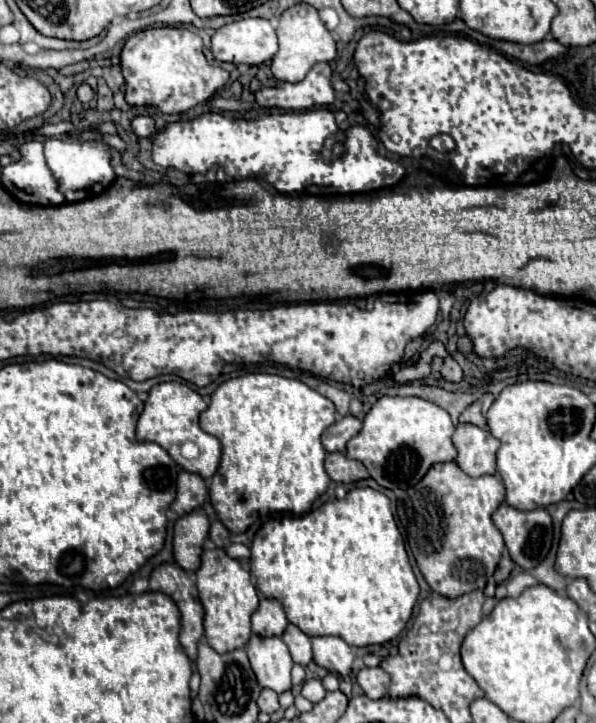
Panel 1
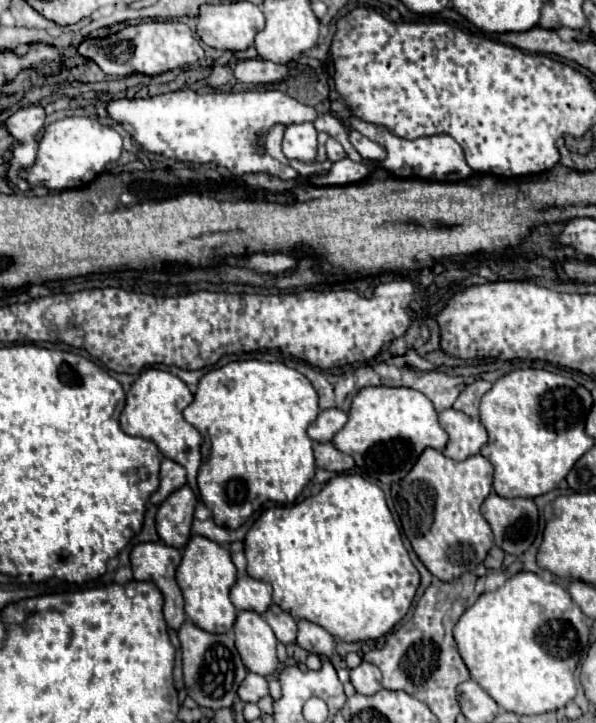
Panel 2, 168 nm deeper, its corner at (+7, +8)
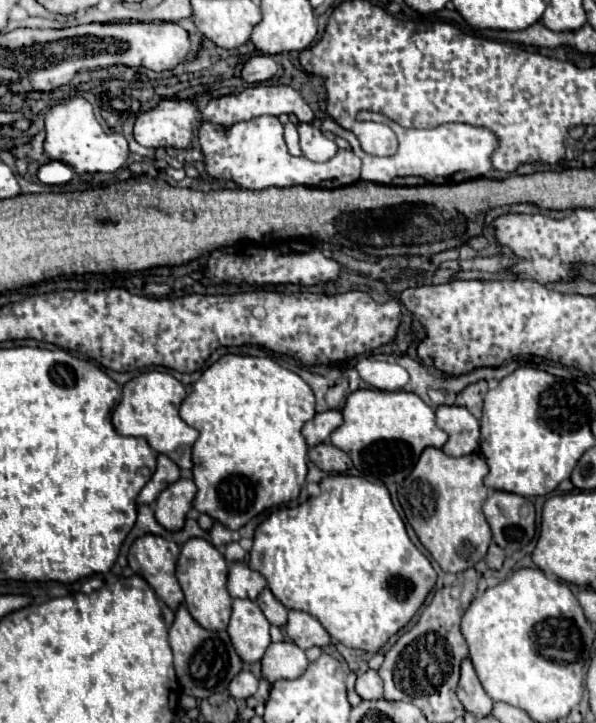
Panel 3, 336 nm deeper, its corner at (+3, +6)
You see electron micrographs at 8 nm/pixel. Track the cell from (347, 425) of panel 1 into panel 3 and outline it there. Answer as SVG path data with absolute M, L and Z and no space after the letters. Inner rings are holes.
M327 410L321 414L315 414L313 420L309 420L303 426L303 436L309 446L317 446L325 442L333 430L337 430L343 424L343 416L339 410Z

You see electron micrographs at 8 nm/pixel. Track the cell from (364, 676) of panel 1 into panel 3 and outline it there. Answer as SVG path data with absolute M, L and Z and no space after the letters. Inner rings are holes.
M367 670L357 676L355 690L363 700L379 700L383 698L383 680L375 670Z

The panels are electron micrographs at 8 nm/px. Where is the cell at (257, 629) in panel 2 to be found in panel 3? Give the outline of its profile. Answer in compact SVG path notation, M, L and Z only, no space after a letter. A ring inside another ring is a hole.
M233 600L233 612L227 628L231 642L243 662L261 662L271 644L269 622L253 600Z

